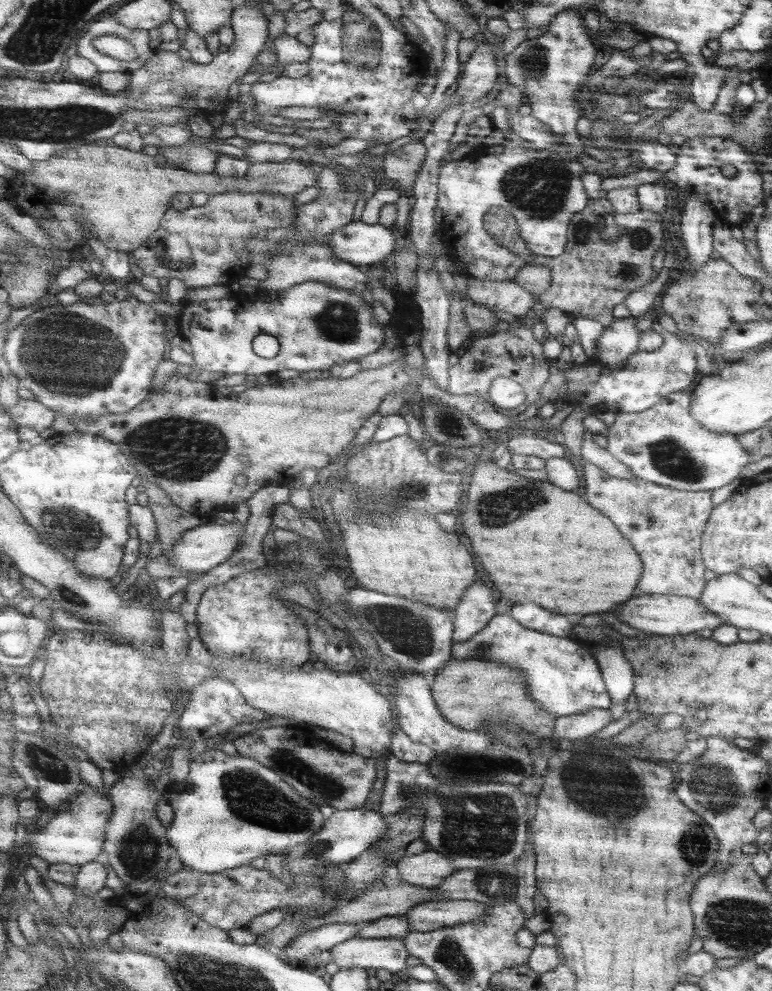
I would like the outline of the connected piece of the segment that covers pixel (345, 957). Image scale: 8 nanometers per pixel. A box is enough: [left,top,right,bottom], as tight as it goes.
[331,938,413,974]

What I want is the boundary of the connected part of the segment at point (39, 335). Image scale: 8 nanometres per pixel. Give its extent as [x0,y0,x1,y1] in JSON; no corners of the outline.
[5,296,169,420]

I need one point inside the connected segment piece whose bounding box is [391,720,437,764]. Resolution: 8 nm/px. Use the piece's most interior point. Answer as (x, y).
(404, 748)

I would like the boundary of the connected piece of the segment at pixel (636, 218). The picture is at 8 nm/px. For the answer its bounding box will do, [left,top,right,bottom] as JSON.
[483,196,671,328]

